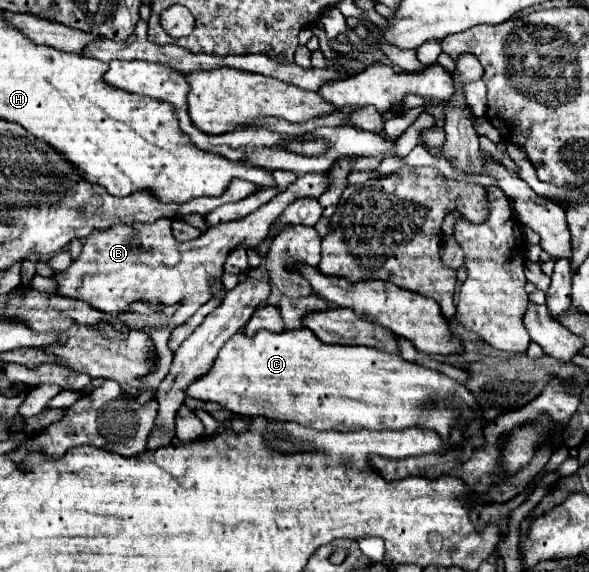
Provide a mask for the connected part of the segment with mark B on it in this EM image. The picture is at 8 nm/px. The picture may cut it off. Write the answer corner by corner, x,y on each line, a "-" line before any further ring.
327,172
325,174
305,174
295,184
291,184
287,190
279,192
273,200
269,200
267,204
263,204
255,212
247,214
245,218
239,218
239,220
233,220
233,222
221,222
217,226
209,226
199,238
195,238
191,242
177,242
177,240
173,240
171,218
159,218
153,224
119,224
119,226
109,228
109,230
91,232
87,236
87,242
85,242
83,250
81,250
81,256
69,266
69,270
53,276
53,280
59,282
59,292
57,294
67,296
67,298
75,298
75,300
83,300
83,302
95,306
97,310
101,310
105,314
131,312
129,304
139,302
139,300
149,304
151,310
155,310
155,312
163,310
163,306
179,304
179,308
175,310
175,316
171,318
171,322
167,322
165,326
149,330
149,334
151,334
151,338
153,338
153,342
157,346
159,361
157,370
147,376
143,376
143,378
139,378
139,381
147,387
157,390
159,384
169,373
173,361
174,354
167,346
171,330
175,326
179,326
179,324
185,324
185,320
189,320
205,302
209,302
209,298
211,298
209,280
211,278
221,278
225,256
229,256
229,252
233,252
233,248
241,248
241,244
245,244
247,248
257,248
267,238
267,234
271,230
271,224
277,222
277,218
285,212
285,208
291,202
295,202
299,198
319,198
329,186
331,186
331,180
329,180

